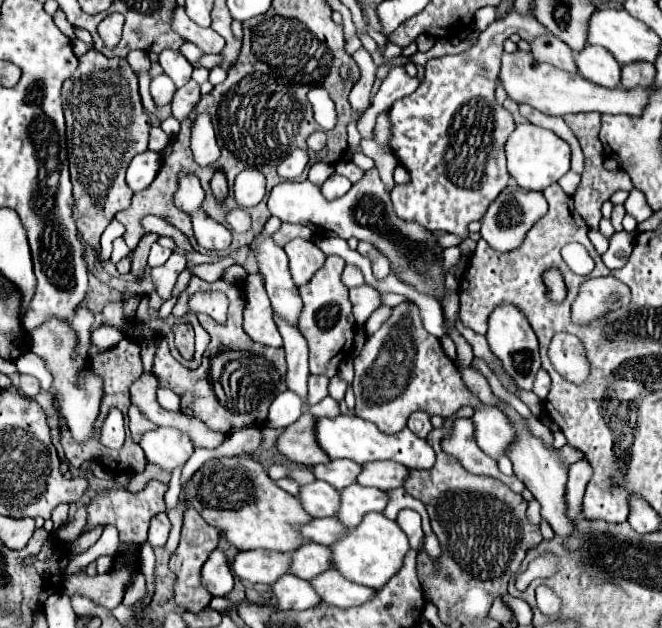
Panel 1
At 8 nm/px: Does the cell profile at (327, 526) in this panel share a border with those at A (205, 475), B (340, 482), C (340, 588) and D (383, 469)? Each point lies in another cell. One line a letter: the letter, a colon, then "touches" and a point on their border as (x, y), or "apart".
A: touches (299, 529)
B: apart
C: apart
D: apart

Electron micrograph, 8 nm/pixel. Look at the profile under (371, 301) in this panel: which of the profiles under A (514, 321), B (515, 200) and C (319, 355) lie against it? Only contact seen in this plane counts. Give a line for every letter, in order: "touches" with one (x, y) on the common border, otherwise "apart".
A: apart
B: apart
C: touches (352, 309)

